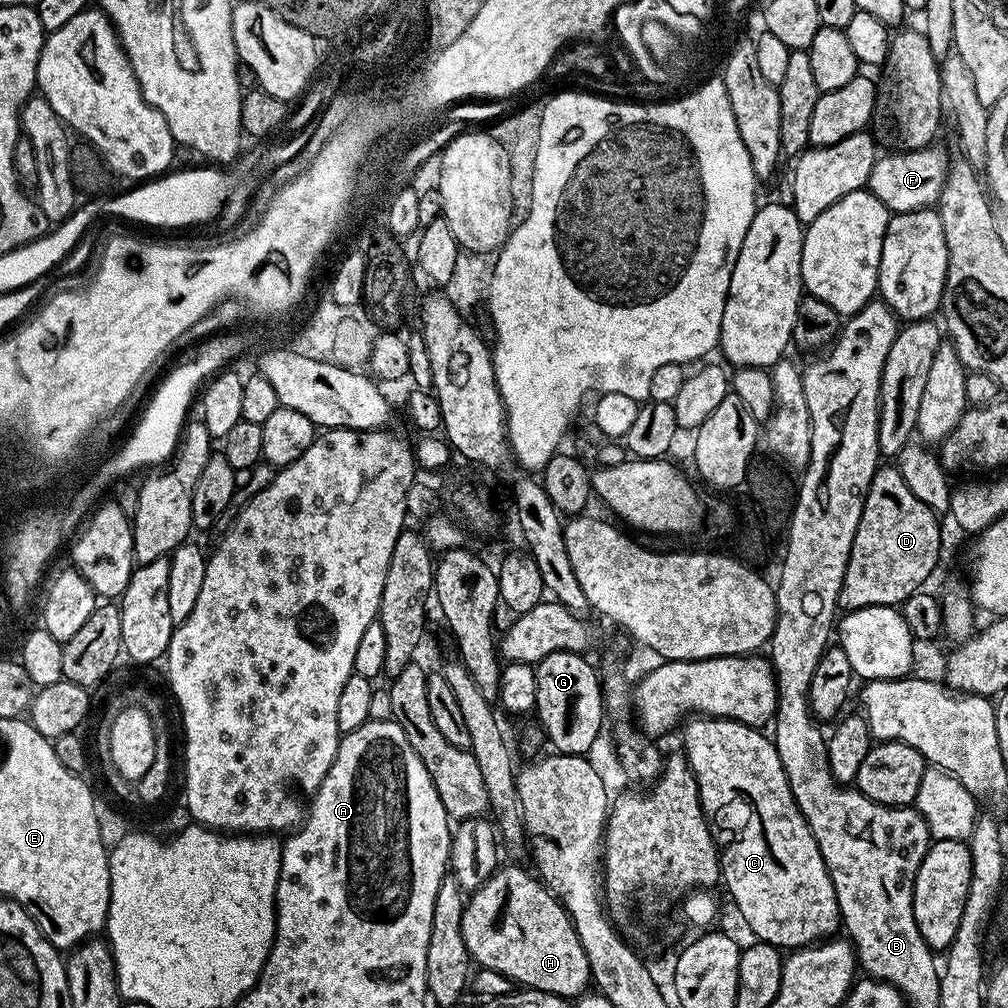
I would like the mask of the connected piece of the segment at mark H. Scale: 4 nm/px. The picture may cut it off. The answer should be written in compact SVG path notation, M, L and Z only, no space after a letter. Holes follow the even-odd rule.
M497 867L491 878L467 897L462 914L462 938L466 938L466 950L480 968L497 971L524 988L537 988L567 998L579 997L589 991L592 979L586 950L582 950L582 942L578 942L578 934L563 904L529 872L524 868ZM504 884L508 884L508 897L500 912Z

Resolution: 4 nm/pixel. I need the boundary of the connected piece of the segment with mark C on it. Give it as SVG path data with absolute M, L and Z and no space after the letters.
M697 715L689 719L683 728L682 752L692 768L692 777L696 779L704 816L722 849L723 887L728 887L734 908L749 923L759 943L795 950L835 937L842 921L834 882L826 870L818 842L796 805L775 743L769 737L767 740L759 727L729 720L727 716Z

